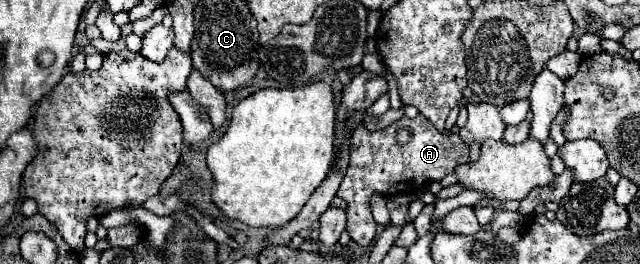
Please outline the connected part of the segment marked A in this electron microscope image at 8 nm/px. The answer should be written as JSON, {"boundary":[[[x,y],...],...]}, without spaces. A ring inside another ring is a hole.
{"boundary":[[[418,115],[416,119],[402,117],[380,131],[368,131],[364,125],[356,125],[350,137],[350,163],[336,193],[348,203],[348,235],[352,241],[358,245],[370,245],[374,239],[376,221],[370,211],[370,199],[374,193],[390,197],[408,189],[422,189],[430,181],[442,181],[456,169],[456,165],[468,163],[468,153],[470,147],[464,147],[464,143],[450,143],[448,137],[444,137],[436,127],[432,127],[432,123],[428,123],[428,119],[424,119],[424,115]],[[398,127],[408,127],[412,131],[412,141],[404,147],[396,143]]]}

